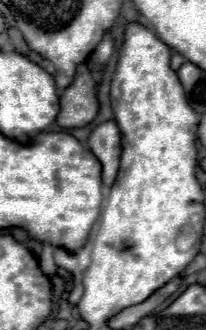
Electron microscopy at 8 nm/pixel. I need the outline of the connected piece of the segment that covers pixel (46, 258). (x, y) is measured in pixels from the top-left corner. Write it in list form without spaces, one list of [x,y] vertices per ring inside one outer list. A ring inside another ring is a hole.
[[[45,244],[39,257],[40,267],[48,277],[55,275],[58,268],[53,258],[53,249],[52,245]]]

